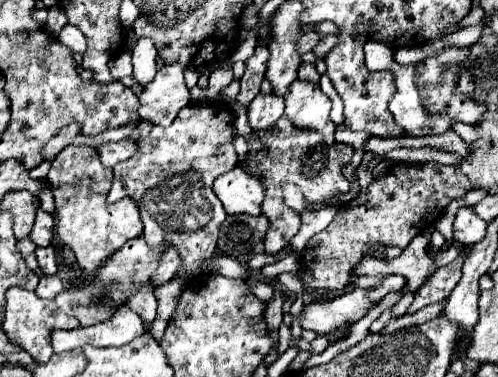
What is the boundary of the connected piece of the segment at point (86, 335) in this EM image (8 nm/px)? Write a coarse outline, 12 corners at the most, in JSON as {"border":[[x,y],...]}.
{"border":[[122,305],[92,327],[52,331],[54,353],[120,347],[144,335],[140,315]]}

